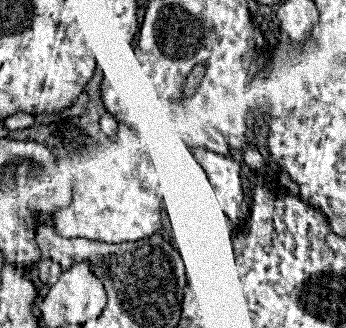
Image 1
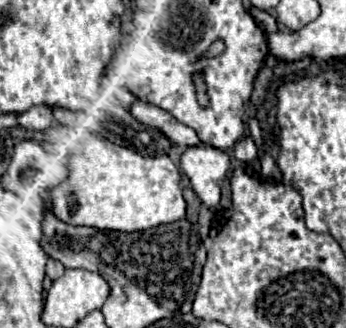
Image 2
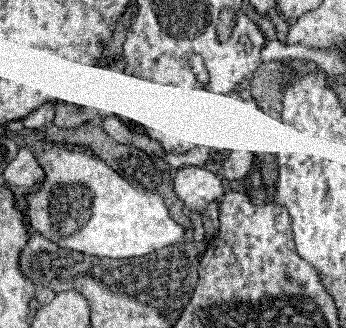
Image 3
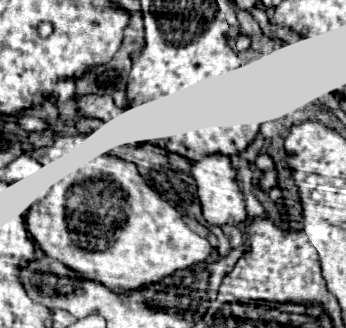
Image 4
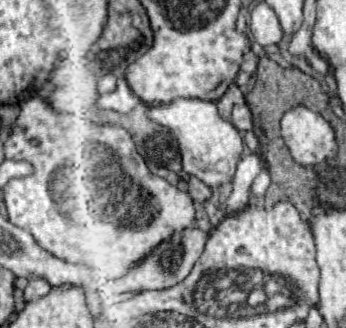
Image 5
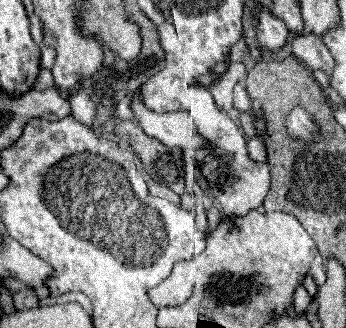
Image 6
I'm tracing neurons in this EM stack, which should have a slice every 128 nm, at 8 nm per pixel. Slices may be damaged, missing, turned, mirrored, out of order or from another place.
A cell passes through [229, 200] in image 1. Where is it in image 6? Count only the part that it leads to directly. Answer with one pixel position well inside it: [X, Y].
[205, 128]

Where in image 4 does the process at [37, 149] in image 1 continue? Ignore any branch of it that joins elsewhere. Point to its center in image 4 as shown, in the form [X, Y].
[25, 168]

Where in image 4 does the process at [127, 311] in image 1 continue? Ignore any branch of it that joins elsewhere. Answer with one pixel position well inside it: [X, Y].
[172, 306]

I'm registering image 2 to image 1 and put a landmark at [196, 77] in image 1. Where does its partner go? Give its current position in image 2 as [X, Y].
[196, 70]

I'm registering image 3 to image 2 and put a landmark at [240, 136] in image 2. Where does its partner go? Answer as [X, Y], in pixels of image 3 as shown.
[230, 164]

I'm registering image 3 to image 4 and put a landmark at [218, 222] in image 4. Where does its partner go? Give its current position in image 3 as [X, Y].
[193, 200]

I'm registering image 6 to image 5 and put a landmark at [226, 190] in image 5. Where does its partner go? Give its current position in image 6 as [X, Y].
[226, 184]

